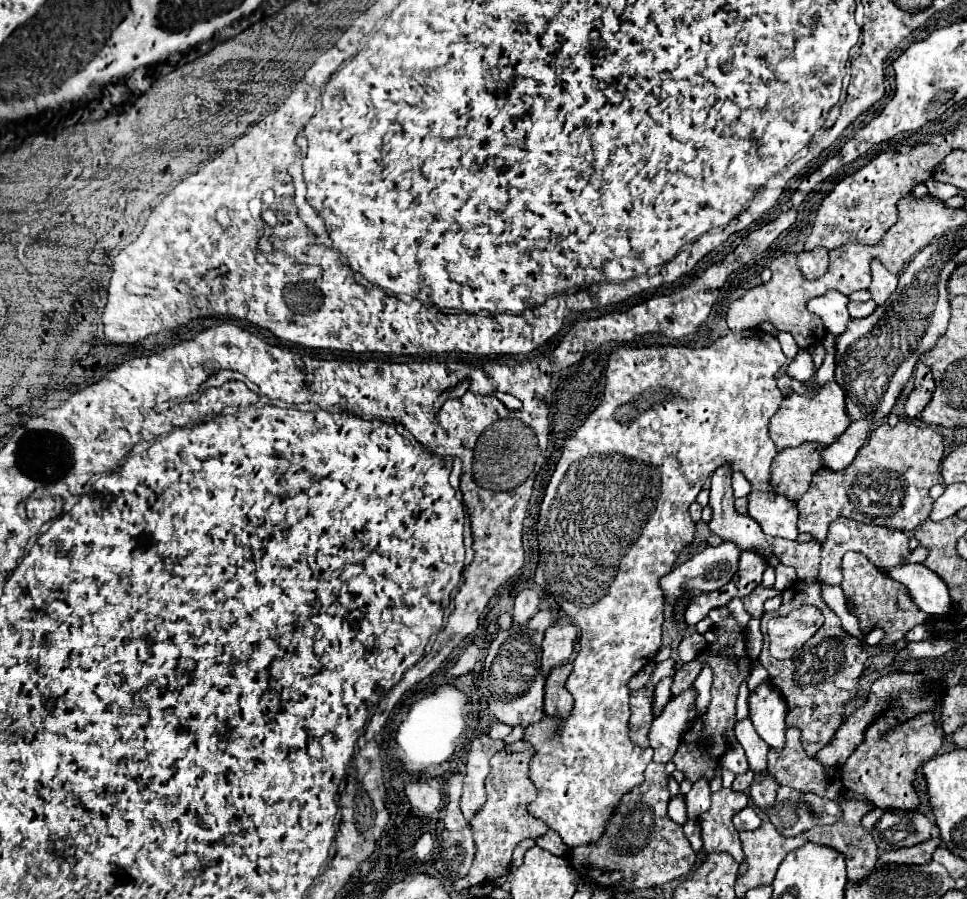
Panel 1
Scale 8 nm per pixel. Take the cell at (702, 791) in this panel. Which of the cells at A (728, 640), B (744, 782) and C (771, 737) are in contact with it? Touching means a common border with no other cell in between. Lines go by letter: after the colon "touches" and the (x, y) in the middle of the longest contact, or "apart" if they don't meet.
A: touches (701, 777)
B: apart
C: apart

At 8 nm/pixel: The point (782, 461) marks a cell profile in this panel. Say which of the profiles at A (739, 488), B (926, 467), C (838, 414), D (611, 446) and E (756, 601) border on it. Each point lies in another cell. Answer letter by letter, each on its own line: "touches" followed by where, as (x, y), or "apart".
A: apart
B: touches (810, 484)
C: touches (803, 443)
D: touches (769, 483)
E: apart

